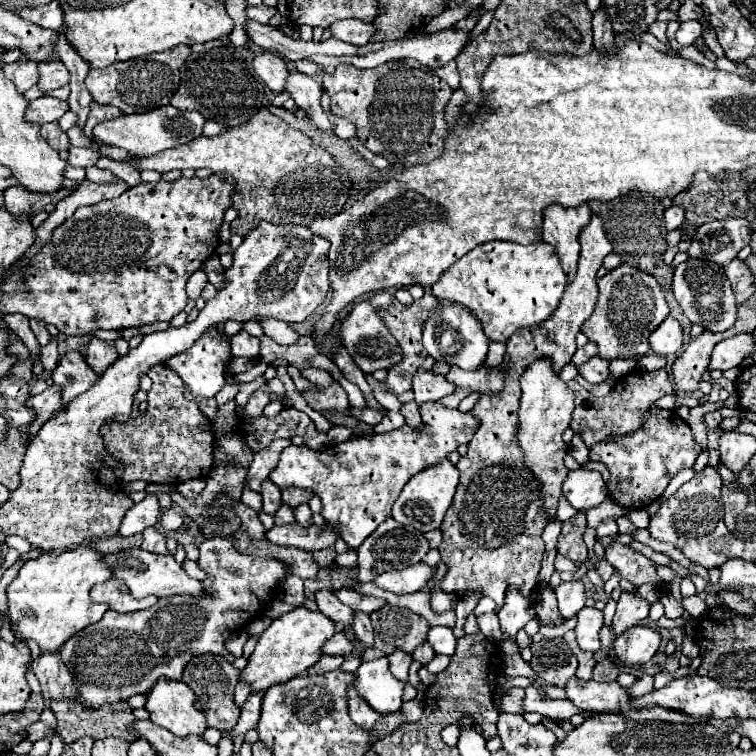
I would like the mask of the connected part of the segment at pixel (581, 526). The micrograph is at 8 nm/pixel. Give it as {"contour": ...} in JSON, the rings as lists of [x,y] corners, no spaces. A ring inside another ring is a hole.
{"contour":[[[579,511],[575,517],[571,517],[569,521],[563,523],[563,529],[561,529],[561,535],[557,541],[557,551],[578,564],[587,561],[587,547],[583,543],[585,529],[587,529],[585,513]]]}

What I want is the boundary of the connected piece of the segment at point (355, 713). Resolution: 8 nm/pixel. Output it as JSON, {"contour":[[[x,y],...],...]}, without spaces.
{"contour":[[[353,685],[349,687],[349,715],[361,729],[367,729],[367,731],[379,719],[379,713],[371,711],[371,707],[367,707],[367,703],[363,703],[363,699],[359,699],[359,695],[355,695]]]}

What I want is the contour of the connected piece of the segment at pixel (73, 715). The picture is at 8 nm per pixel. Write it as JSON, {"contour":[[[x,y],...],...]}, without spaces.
{"contour":[[[51,701],[51,711],[59,721],[57,733],[67,745],[81,737],[123,737],[127,741],[135,741],[135,735],[127,735],[127,727],[131,727],[135,717],[125,701],[107,703],[99,709],[87,709],[79,703],[67,701]]]}

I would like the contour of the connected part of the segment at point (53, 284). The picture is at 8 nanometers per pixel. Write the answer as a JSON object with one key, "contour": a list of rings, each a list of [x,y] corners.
{"contour":[[[211,175],[207,179],[199,179],[199,177],[181,177],[177,181],[157,181],[157,183],[139,183],[131,189],[127,189],[121,197],[117,199],[107,199],[89,207],[79,207],[75,211],[75,215],[71,219],[67,219],[67,223],[63,223],[61,227],[55,229],[53,233],[53,241],[43,247],[41,255],[35,255],[35,263],[31,263],[31,267],[27,267],[27,283],[31,283],[31,295],[7,295],[7,299],[3,299],[3,311],[7,313],[23,313],[31,319],[41,319],[45,323],[55,325],[61,333],[65,335],[85,335],[91,333],[93,329],[127,329],[127,327],[141,327],[141,325],[149,325],[155,321],[171,321],[171,317],[175,317],[179,311],[183,311],[183,307],[187,305],[187,293],[185,293],[185,283],[189,279],[189,275],[199,269],[213,253],[215,247],[219,243],[217,239],[217,229],[223,221],[225,211],[231,207],[231,191],[235,187],[235,181],[229,175]]]}

